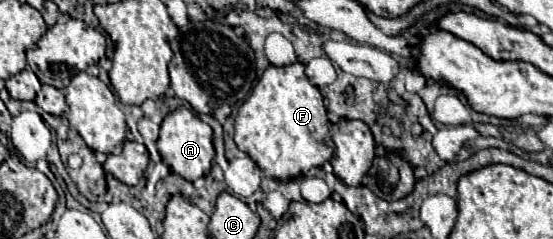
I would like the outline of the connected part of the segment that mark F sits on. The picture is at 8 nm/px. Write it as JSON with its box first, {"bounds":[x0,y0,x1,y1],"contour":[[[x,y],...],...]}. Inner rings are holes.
{"bounds":[235,63,335,179],"contour":[[[293,63],[287,67],[267,67],[251,97],[241,105],[235,119],[235,143],[241,151],[245,151],[265,173],[269,179],[293,179],[303,177],[313,167],[321,167],[325,161],[333,157],[335,143],[329,135],[329,119],[327,109],[323,105],[321,91],[307,79],[305,67],[301,63]]]}

